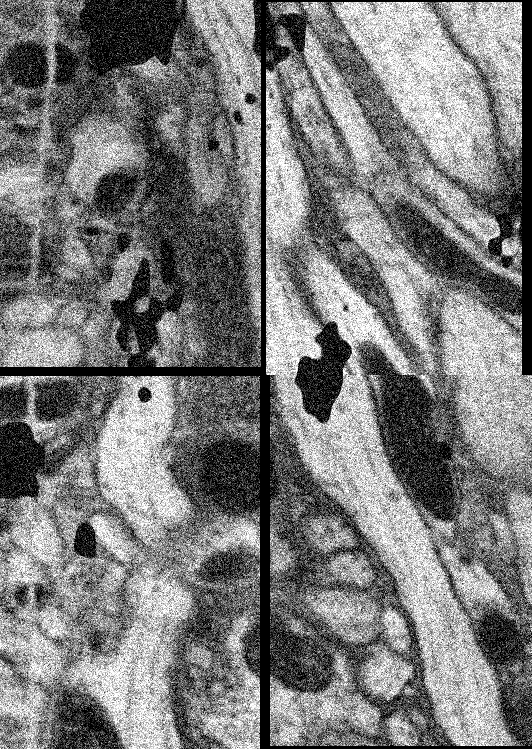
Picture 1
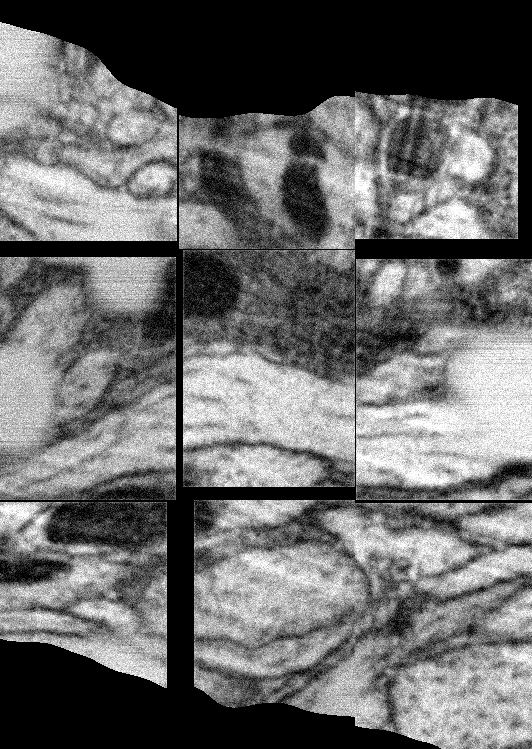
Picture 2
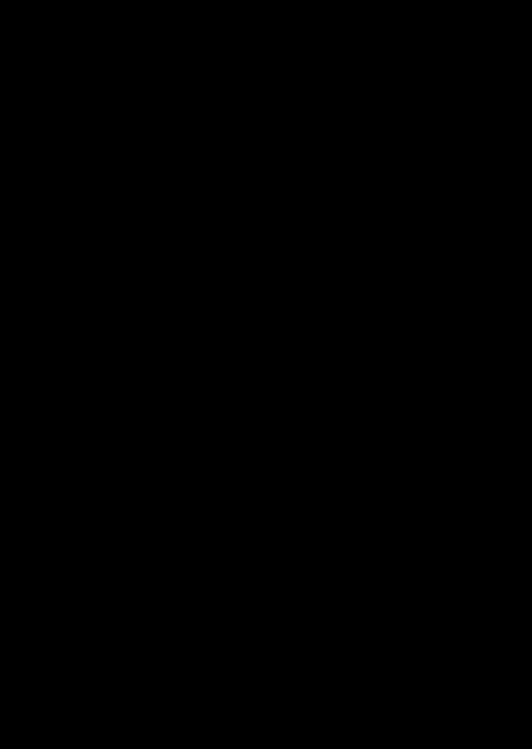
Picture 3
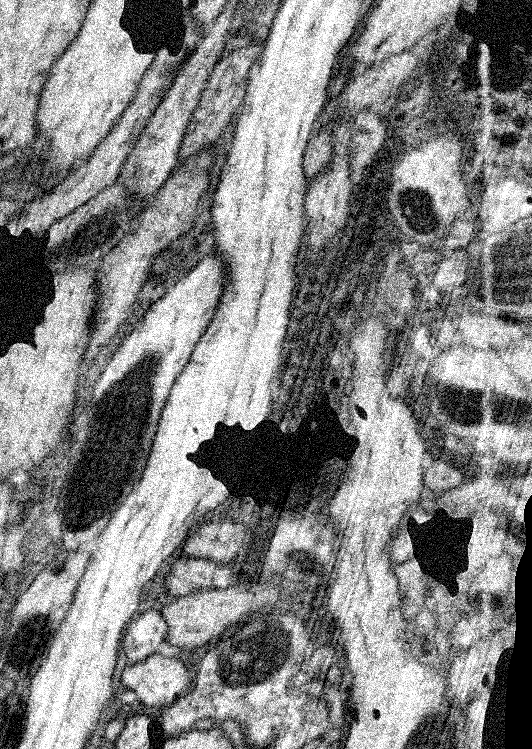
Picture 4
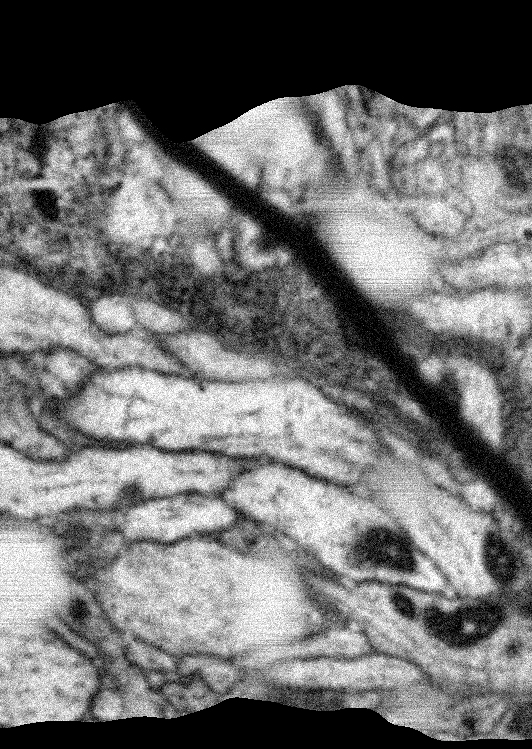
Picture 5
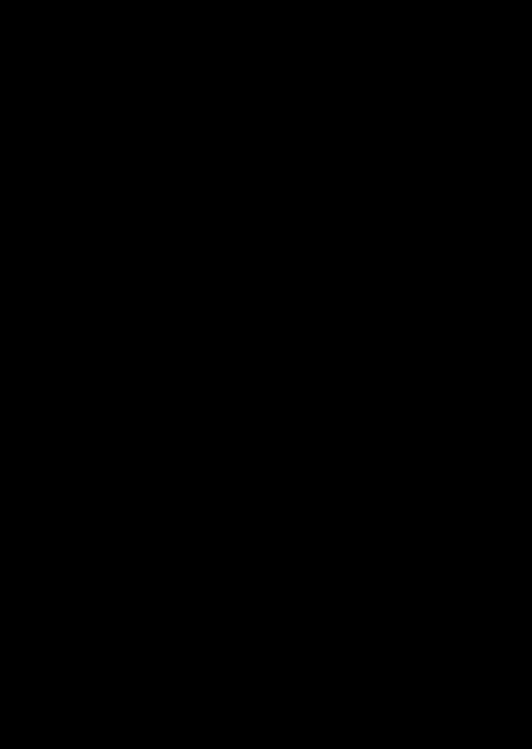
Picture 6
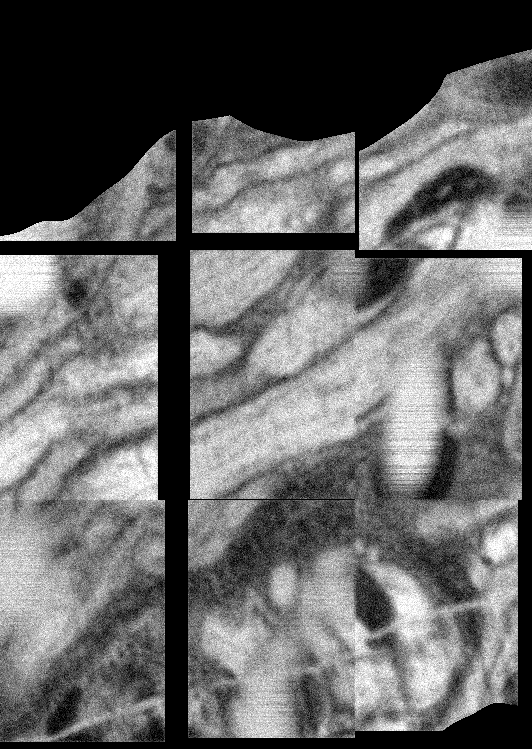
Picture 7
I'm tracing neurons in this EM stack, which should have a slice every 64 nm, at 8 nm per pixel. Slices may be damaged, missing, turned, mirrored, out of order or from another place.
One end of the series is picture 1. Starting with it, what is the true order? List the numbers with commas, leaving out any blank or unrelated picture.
1, 4, 2, 7, 5

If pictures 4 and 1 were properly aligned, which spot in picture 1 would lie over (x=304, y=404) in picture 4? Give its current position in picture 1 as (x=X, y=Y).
(x=223, y=405)

